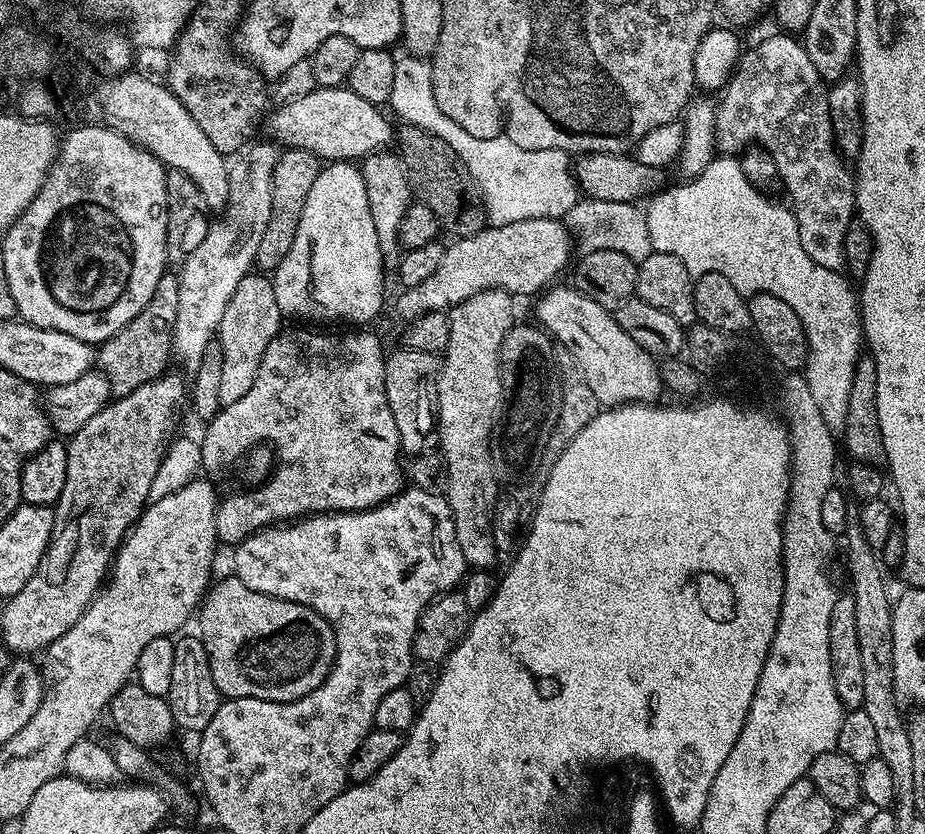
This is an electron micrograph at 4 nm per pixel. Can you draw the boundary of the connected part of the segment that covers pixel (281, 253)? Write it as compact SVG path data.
M290 148L281 151L278 164L272 171L270 222L266 222L262 242L258 242L255 267L261 273L271 273L280 265L282 258L286 258L298 230L298 218L302 218L302 206L306 206L306 194L310 194L310 186L314 186L314 178L318 178L321 167L320 159L306 150Z

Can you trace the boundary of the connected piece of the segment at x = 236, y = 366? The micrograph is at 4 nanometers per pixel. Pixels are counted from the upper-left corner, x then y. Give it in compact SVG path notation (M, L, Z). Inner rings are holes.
M251 272L244 276L234 290L234 298L227 303L226 314L220 323L218 339L223 346L224 356L218 400L221 407L233 404L246 395L254 379L266 346L282 328L283 316L275 301L271 279L264 274Z

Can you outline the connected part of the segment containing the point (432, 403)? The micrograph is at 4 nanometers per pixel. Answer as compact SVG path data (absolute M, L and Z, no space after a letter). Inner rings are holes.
M397 347L396 353L384 362L386 402L394 414L394 426L398 426L400 446L409 457L429 451L428 435L437 431L436 423L436 380L440 376L441 361L437 353L413 348Z

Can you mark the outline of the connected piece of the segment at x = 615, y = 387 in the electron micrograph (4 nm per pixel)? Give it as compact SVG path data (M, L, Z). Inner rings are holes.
M575 286L556 287L549 287L539 297L535 319L559 347L565 348L575 358L586 386L594 390L594 398L598 398L600 405L609 409L622 404L659 401L662 393L660 366L651 354L642 350L642 346L618 326L615 315L598 306L594 298L582 294Z

